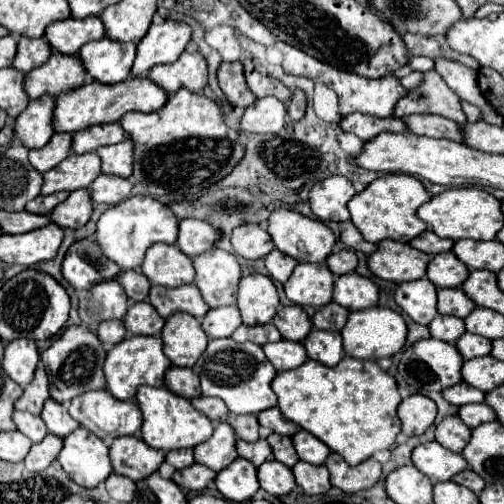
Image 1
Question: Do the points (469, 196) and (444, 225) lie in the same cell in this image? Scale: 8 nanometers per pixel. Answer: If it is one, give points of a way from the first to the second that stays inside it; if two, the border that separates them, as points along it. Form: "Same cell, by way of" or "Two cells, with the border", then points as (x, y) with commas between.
Same cell, by way of (459, 215)

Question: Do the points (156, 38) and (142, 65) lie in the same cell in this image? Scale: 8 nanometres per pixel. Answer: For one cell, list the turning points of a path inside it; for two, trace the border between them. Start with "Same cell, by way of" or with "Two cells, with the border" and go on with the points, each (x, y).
Same cell, by way of (151, 51)

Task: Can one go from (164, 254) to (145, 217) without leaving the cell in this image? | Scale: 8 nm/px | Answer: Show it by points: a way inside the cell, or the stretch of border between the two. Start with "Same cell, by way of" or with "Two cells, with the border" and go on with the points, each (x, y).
Two cells, with the border (140, 267), (143, 264), (145, 253), (147, 252), (147, 249), (151, 247), (151, 245), (154, 245), (155, 243), (166, 243), (167, 245), (176, 244)

